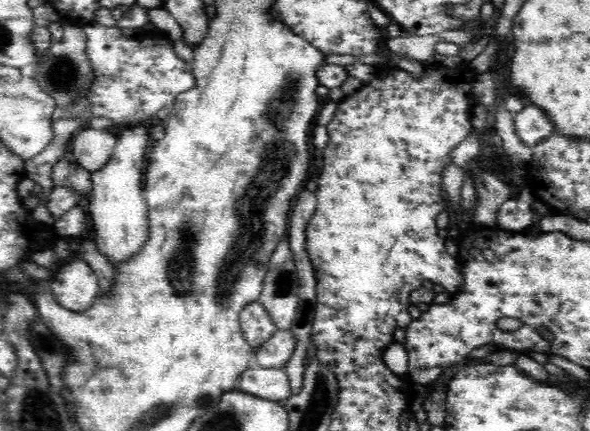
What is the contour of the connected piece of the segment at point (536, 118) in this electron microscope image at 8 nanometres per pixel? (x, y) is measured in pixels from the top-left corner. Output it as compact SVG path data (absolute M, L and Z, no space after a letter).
M523 107L514 118L514 128L517 128L519 138L527 144L527 146L535 146L544 138L555 134L551 122L548 118L543 118L543 110L539 108Z

